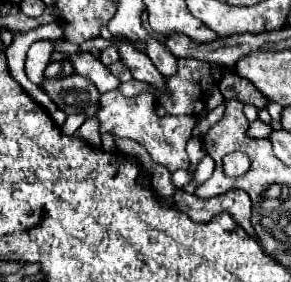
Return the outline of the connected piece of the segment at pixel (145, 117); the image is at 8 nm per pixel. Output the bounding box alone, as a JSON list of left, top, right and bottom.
[97,90,195,172]

